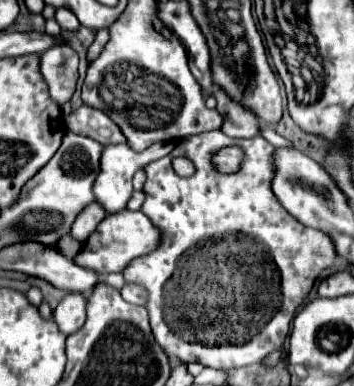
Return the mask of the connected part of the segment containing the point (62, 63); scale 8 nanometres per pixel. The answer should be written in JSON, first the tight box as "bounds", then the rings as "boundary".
{"bounds":[41,45,79,105],"boundary":[[[69,45],[53,47],[41,55],[41,75],[49,87],[51,99],[59,105],[65,105],[75,93],[79,79],[77,61],[77,53]]]}

